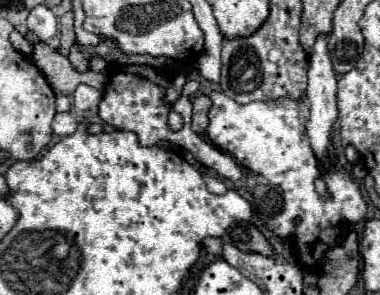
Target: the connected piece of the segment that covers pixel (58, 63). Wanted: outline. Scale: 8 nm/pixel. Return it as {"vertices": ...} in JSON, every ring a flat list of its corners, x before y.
{"vertices":[[40,42,34,44,32,60,46,74,46,78,56,94,70,94,70,92,74,92,74,88,78,84,88,84,96,90,104,90,104,86,106,86,106,74,98,74,92,70,86,70,82,74,76,72,66,56,62,56,58,50,46,46,44,42,42,42,42,46,40,46]]}

